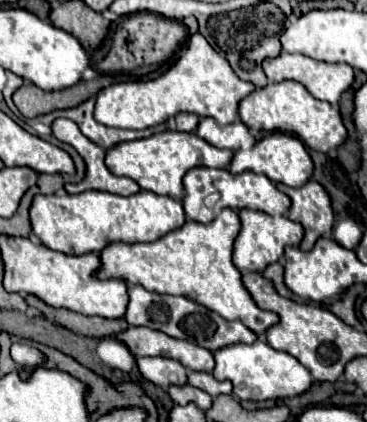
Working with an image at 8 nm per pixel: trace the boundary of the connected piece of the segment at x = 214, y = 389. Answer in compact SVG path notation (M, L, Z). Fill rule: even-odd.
M189 372L189 384L199 388L199 390L205 390L207 394L211 396L219 396L219 394L231 394L233 392L233 386L229 384L229 380L225 382L219 382L215 380L211 374L207 372Z

